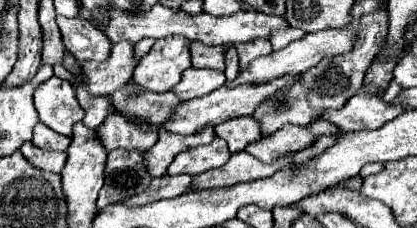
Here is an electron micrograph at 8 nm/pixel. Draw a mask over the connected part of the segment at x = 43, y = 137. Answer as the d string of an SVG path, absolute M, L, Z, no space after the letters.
M38 123L34 127L34 137L32 137L32 143L40 149L46 149L46 151L66 151L68 145L70 145L70 137L66 135L60 135L52 129L48 129L44 123Z

